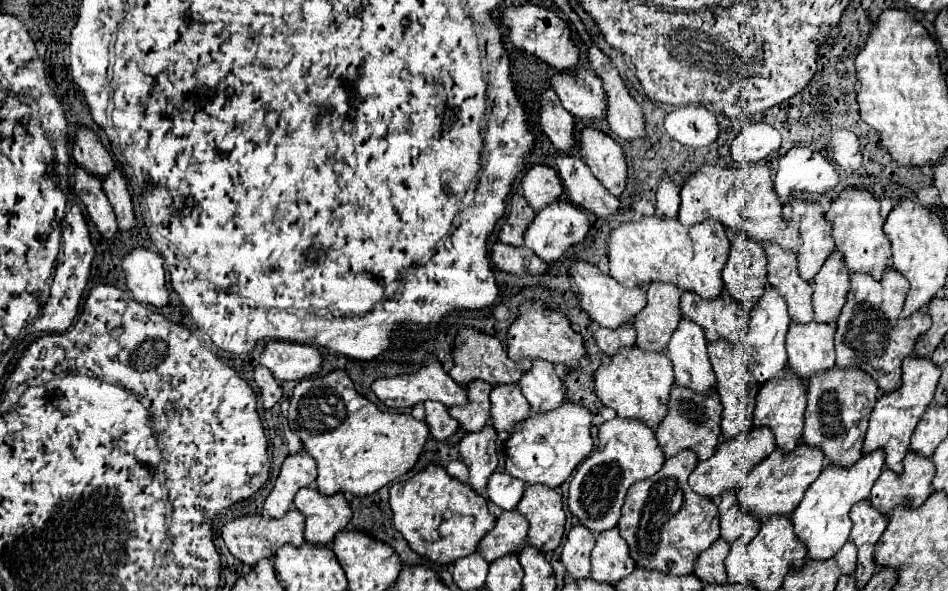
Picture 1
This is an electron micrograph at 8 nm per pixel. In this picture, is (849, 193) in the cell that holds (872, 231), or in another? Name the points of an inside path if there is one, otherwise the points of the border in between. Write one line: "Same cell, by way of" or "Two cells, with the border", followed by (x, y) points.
Same cell, by way of (856, 214)

